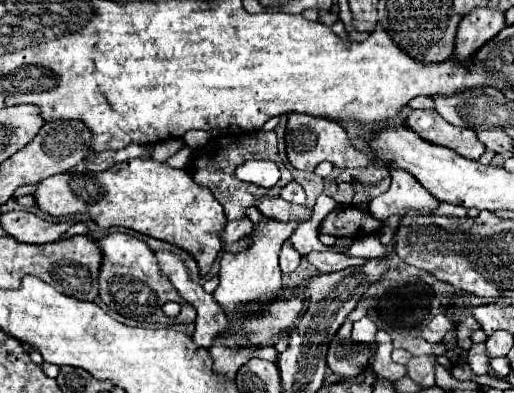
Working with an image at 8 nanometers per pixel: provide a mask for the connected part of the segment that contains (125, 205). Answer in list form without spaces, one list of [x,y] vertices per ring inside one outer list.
[[[153,158],[127,160],[95,174],[51,176],[37,184],[37,192],[33,196],[37,206],[53,218],[87,214],[99,228],[125,226],[145,236],[175,244],[195,258],[201,276],[211,270],[217,254],[223,250],[221,232],[227,218],[211,190],[195,184],[187,170],[169,168]]]

